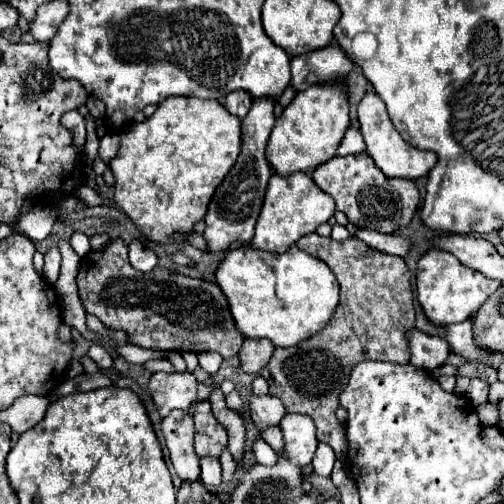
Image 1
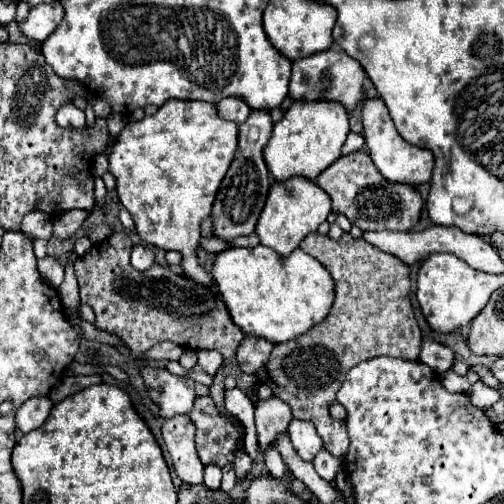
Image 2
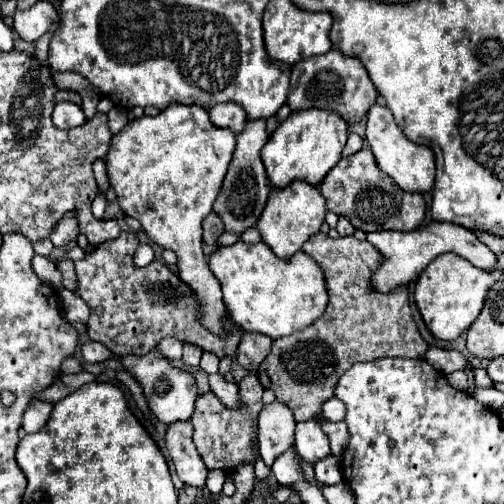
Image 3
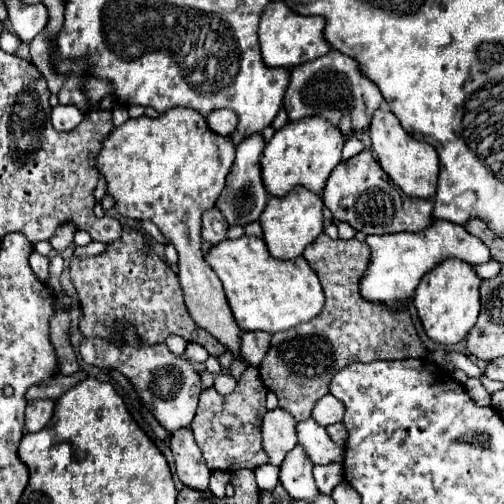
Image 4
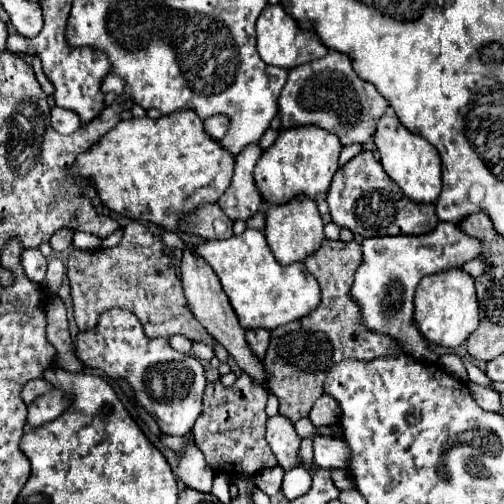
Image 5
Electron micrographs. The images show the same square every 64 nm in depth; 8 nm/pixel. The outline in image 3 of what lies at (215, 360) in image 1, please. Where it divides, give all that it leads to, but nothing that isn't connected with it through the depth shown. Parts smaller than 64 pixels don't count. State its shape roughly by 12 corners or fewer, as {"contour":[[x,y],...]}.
{"contour":[[204,351],[200,368],[207,374],[218,372],[220,359]]}

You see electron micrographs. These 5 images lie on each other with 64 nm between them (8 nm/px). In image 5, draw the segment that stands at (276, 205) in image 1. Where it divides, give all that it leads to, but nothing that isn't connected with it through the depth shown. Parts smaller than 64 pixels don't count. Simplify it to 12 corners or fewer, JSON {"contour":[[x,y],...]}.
{"contour":[[306,196],[266,210],[266,240],[284,266],[324,242]]}

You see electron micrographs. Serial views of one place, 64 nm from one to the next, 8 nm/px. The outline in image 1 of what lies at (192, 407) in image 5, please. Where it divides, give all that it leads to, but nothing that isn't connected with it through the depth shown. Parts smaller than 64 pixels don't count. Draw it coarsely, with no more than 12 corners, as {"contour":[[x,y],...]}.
{"contour":[[154,372],[148,390],[162,418],[196,402],[196,378]]}

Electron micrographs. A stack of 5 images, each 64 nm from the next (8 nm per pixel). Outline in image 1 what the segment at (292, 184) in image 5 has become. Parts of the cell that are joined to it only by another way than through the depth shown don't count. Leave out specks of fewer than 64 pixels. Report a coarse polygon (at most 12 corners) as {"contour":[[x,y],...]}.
{"contour":[[348,90],[298,92],[270,134],[274,172],[310,174],[350,126]]}

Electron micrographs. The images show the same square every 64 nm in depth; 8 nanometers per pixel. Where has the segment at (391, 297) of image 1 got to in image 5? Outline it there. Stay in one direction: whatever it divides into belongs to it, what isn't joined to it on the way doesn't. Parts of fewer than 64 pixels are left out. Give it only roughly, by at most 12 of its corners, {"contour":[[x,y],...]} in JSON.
{"contour":[[324,240],[304,264],[322,298],[272,330],[270,392],[292,422],[344,358],[402,348],[350,298],[358,242]]}

